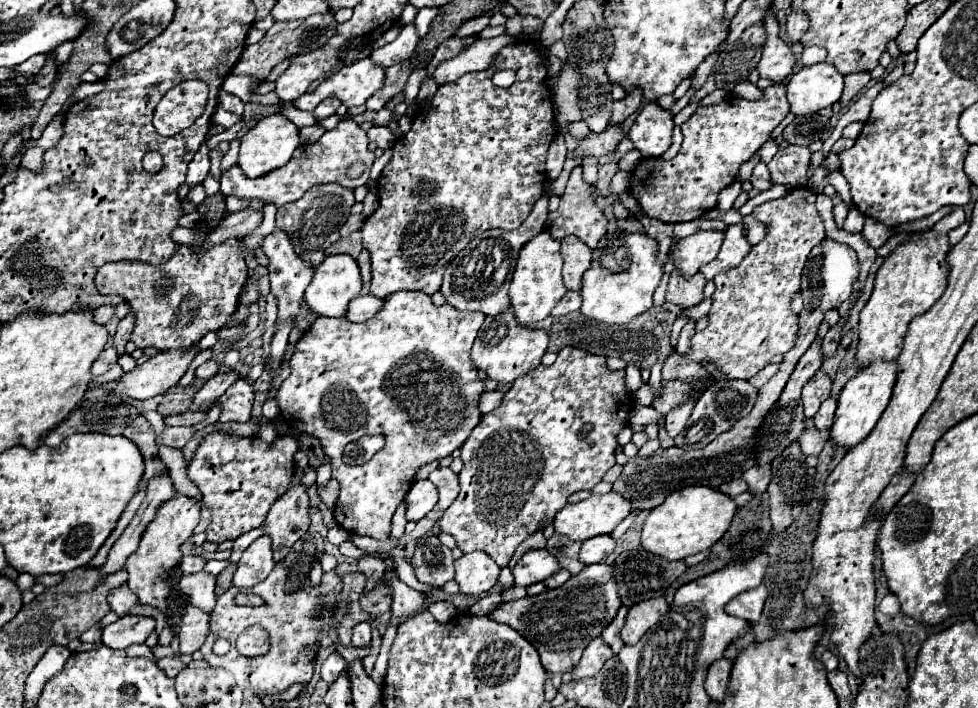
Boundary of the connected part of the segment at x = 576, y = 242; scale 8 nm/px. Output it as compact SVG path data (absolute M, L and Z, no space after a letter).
M562 238L560 252L564 258L562 278L568 290L580 290L582 274L588 270L592 262L592 250L580 242L580 238Z

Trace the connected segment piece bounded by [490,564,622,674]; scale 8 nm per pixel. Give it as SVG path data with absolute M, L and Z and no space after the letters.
M590 564L580 574L572 576L564 586L542 592L538 596L526 596L522 600L506 602L490 616L496 622L512 626L528 642L532 642L532 646L536 646L542 658L542 666L550 674L566 674L572 672L572 668L580 660L584 646L588 646L592 638L598 638L608 626L608 622L612 622L620 606L622 602L616 590L612 566Z

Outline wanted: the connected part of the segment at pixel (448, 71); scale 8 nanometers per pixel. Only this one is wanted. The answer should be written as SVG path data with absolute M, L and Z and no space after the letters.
M510 34L490 39L479 38L458 56L440 62L440 66L434 70L434 80L442 86L442 84L448 84L452 80L458 80L466 72L488 70L490 64L494 62L496 54L500 52L500 48L510 46L512 42L516 42L516 38L510 36Z

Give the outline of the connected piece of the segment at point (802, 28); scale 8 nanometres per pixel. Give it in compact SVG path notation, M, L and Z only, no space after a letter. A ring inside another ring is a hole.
M792 10L790 16L788 16L788 20L786 20L786 34L788 34L788 40L790 40L792 44L798 44L806 30L808 30L808 18L806 18L806 14Z

